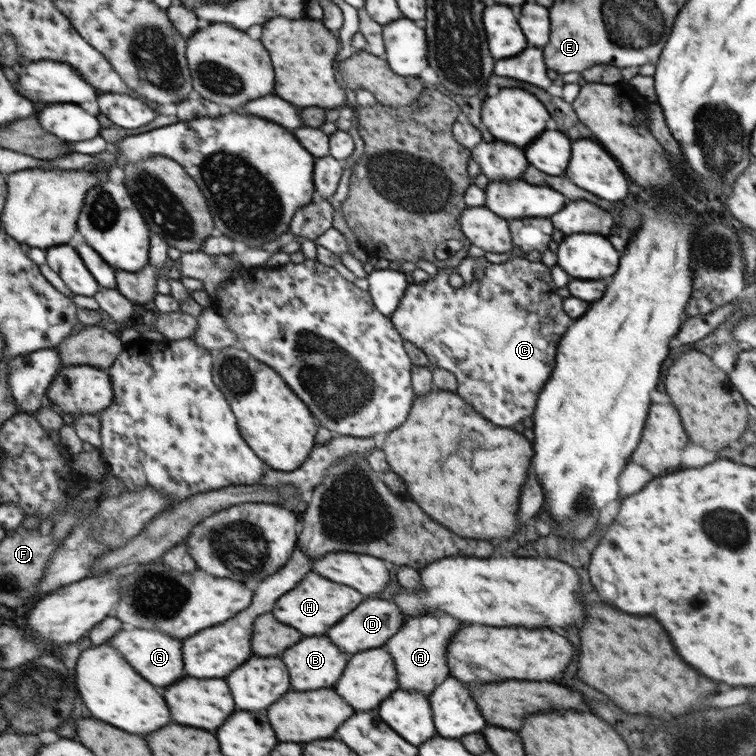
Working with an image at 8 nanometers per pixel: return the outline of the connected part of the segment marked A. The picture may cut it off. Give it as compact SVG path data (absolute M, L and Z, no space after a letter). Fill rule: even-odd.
M436 612L434 614L416 614L415 618L408 618L390 640L382 646L394 658L394 666L398 672L398 684L402 690L416 690L422 694L430 694L439 684L450 676L446 646L452 634L460 628L458 620L452 616Z

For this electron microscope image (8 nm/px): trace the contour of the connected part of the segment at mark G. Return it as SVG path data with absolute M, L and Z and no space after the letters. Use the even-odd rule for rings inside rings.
M124 627L107 644L120 650L133 665L134 670L137 670L138 674L150 678L150 682L154 682L154 686L168 686L184 674L184 670L182 670L184 664L182 664L180 640L174 640L172 636L166 636L164 632Z

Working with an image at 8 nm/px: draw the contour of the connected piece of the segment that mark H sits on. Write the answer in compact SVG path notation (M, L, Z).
M308 572L306 578L290 592L286 592L272 608L272 614L278 618L278 622L288 624L302 632L304 636L320 636L324 634L330 626L340 622L350 610L354 610L362 602L362 594L348 586L334 584L314 572Z

